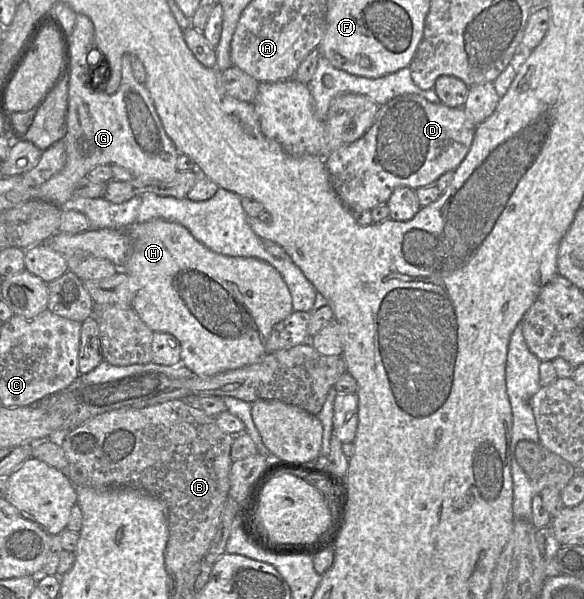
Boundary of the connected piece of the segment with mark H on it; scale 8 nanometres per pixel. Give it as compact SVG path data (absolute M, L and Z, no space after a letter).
M154 219L134 223L127 228L129 228L131 239L131 251L126 263L122 267L122 271L128 276L130 281L132 308L151 331L170 333L176 337L181 346L180 358L182 365L187 367L195 376L210 377L257 363L267 354L265 343L273 327L293 312L291 294L277 269L258 258L232 257L213 252L198 242L188 229L175 222Z

